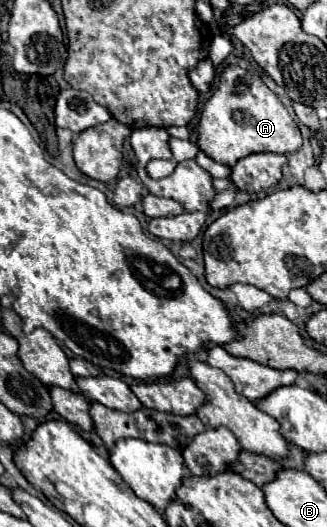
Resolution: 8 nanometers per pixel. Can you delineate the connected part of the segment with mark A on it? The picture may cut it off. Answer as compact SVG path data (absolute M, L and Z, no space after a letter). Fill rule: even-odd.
M231 65L223 71L217 91L205 103L197 125L197 137L199 149L213 161L227 167L233 167L239 159L251 153L293 153L301 147L299 127L279 97L261 81L257 73Z

